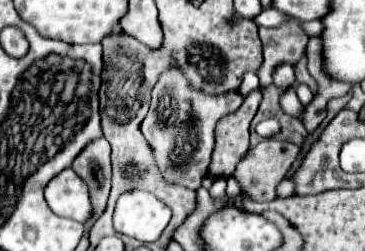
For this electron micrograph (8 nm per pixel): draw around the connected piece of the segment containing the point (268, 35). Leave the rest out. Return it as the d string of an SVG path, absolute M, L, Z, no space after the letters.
M295 19L275 29L259 27L259 33L263 43L263 67L257 75L261 79L261 87L267 87L273 81L273 67L277 67L279 63L297 63L299 57L305 53L309 37L301 31L301 23Z

